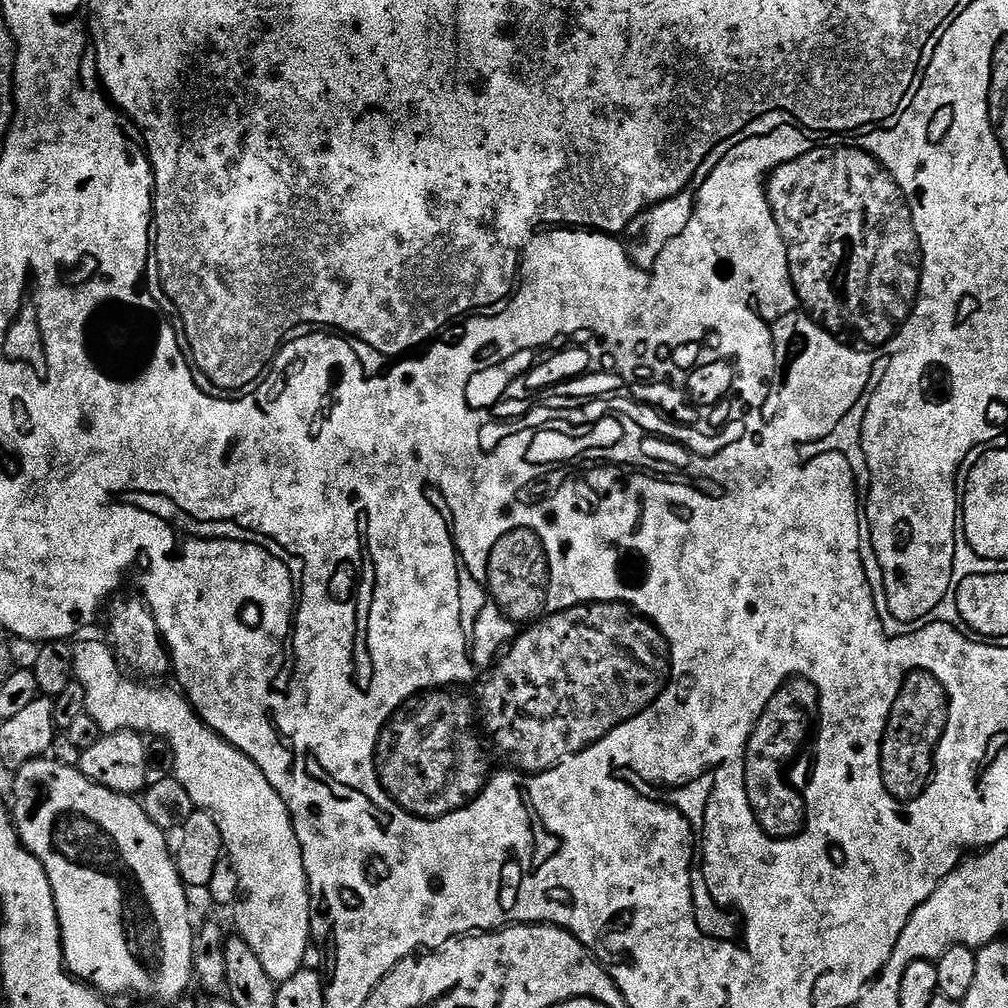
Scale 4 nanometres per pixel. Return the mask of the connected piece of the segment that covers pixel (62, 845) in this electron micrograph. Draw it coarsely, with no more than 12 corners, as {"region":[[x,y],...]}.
{"region":[[53,758],[10,811],[64,966],[105,997],[193,983],[188,896],[139,799]]}

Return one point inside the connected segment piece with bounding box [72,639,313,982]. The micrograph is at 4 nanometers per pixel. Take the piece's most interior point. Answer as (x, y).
(273, 908)

